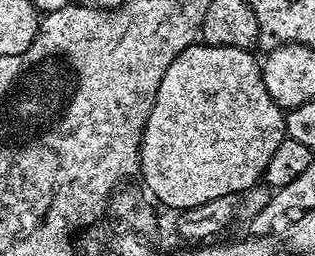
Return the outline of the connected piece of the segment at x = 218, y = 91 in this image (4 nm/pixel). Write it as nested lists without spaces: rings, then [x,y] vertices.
[[[197,43],[190,46],[162,75],[156,97],[152,101],[144,134],[140,139],[139,180],[149,189],[164,209],[196,208],[222,196],[243,194],[263,178],[270,155],[282,143],[285,110],[279,109],[266,91],[260,74],[262,65],[247,49],[210,46]]]

